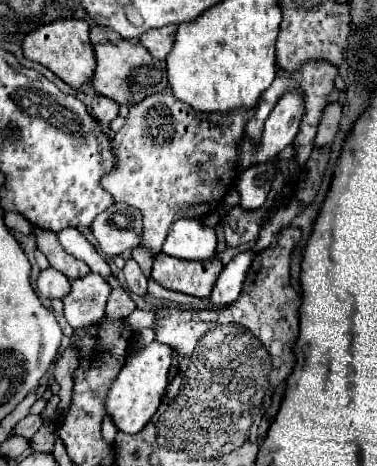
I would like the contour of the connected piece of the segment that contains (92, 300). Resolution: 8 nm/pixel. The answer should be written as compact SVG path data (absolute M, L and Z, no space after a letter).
M97 272L71 280L71 290L63 296L63 314L71 328L85 328L99 322L105 314L109 292L109 284Z

